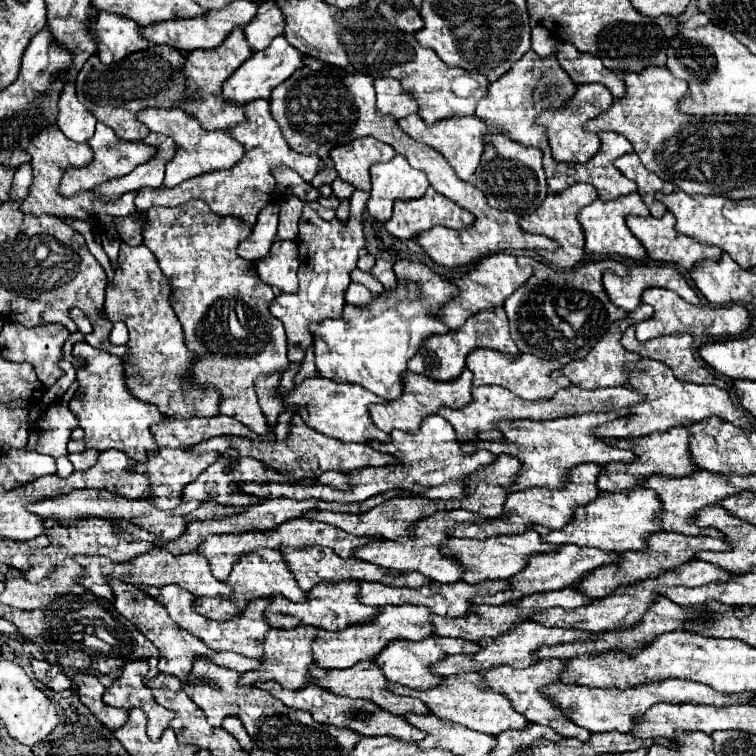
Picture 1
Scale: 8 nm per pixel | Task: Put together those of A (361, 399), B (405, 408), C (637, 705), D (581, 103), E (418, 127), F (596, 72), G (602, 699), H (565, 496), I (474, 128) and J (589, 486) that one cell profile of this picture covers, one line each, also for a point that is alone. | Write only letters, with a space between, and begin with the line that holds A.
A
B
C G
D
E I
F
H J

